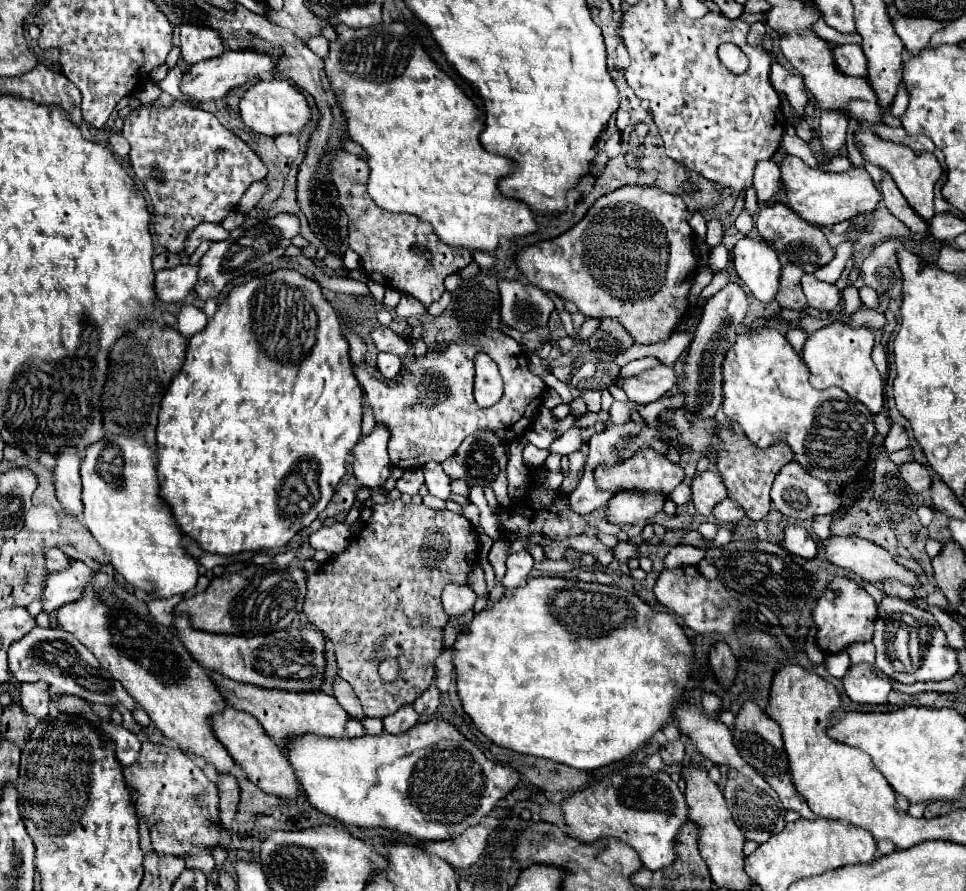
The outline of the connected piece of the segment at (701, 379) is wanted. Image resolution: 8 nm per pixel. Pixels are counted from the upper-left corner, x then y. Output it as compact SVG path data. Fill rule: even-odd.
M730 281L724 289L720 289L716 295L712 295L702 311L702 319L698 323L698 329L694 333L694 339L690 343L690 351L684 357L684 371L682 381L678 383L680 391L688 393L688 401L684 407L690 407L690 411L698 411L698 415L714 417L716 411L722 405L722 363L728 349L736 343L736 337L742 333L742 321L748 313L748 295L742 289L742 285Z

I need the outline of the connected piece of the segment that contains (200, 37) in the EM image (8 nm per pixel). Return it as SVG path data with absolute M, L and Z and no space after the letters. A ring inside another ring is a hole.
M194 25L180 27L180 49L182 49L182 59L188 65L194 65L224 53L222 39L214 29L194 27Z

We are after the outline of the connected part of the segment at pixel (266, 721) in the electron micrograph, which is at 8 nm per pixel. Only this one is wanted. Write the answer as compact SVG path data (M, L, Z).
M210 673L210 677L222 691L228 705L232 705L238 711L248 711L252 717L256 717L280 749L284 749L286 743L290 743L290 739L296 739L298 735L308 735L308 733L320 735L320 737L332 737L332 739L346 737L346 721L350 719L350 715L340 707L336 697L326 695L324 691L316 691L316 693L262 691L262 687L250 687L216 673Z

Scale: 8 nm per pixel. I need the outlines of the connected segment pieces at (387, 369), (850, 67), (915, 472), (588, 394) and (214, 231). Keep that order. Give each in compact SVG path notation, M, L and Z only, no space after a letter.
M378 353L378 369L386 379L396 379L402 371L402 361L390 353Z
M838 45L834 49L834 61L838 63L838 69L846 71L848 75L856 77L868 75L868 61L860 45Z
M910 461L910 463L900 465L900 477L902 477L916 493L930 491L930 485L932 485L930 473L926 471L924 465L920 465L920 463L916 463L916 461Z
M582 389L578 399L586 401L586 407L590 411L600 411L600 391L592 391L592 389Z
M200 223L190 235L188 235L188 241L186 241L186 255L192 255L196 249L198 249L198 245L202 243L202 241L222 241L222 239L226 239L226 235L229 235L229 232L220 225L220 223Z

